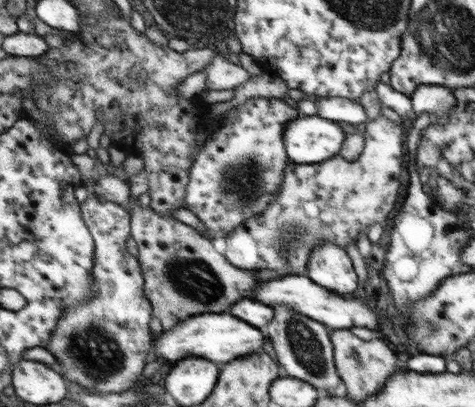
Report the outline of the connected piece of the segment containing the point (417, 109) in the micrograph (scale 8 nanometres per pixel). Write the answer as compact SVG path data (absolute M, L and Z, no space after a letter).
M421 84L411 95L410 101L414 117L430 113L440 116L442 113L452 112L457 107L452 89L434 84Z

